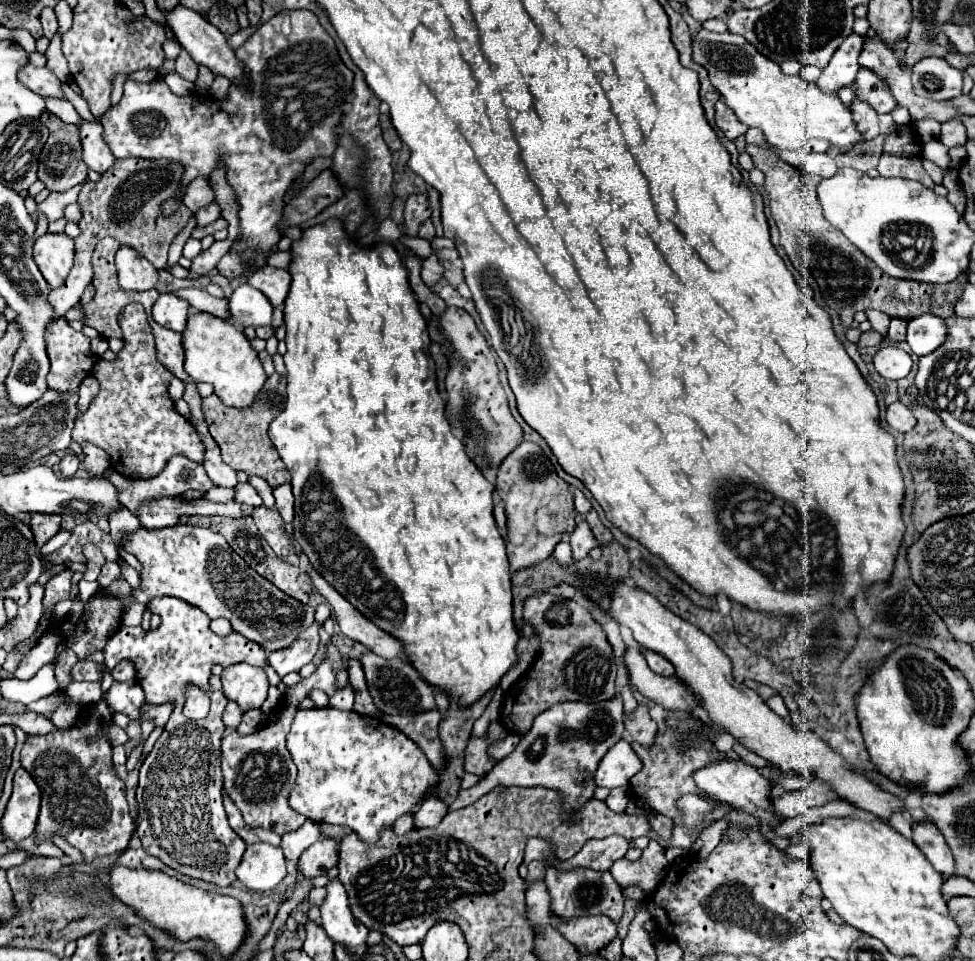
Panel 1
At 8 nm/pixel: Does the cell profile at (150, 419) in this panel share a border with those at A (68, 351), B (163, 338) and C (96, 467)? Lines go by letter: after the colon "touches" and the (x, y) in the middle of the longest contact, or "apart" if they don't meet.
A: touches (93, 366)
B: touches (159, 360)
C: touches (99, 447)

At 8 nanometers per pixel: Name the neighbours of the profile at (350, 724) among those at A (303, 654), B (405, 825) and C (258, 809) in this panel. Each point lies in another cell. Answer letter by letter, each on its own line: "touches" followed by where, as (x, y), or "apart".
A: apart
B: touches (400, 817)
C: touches (296, 770)

